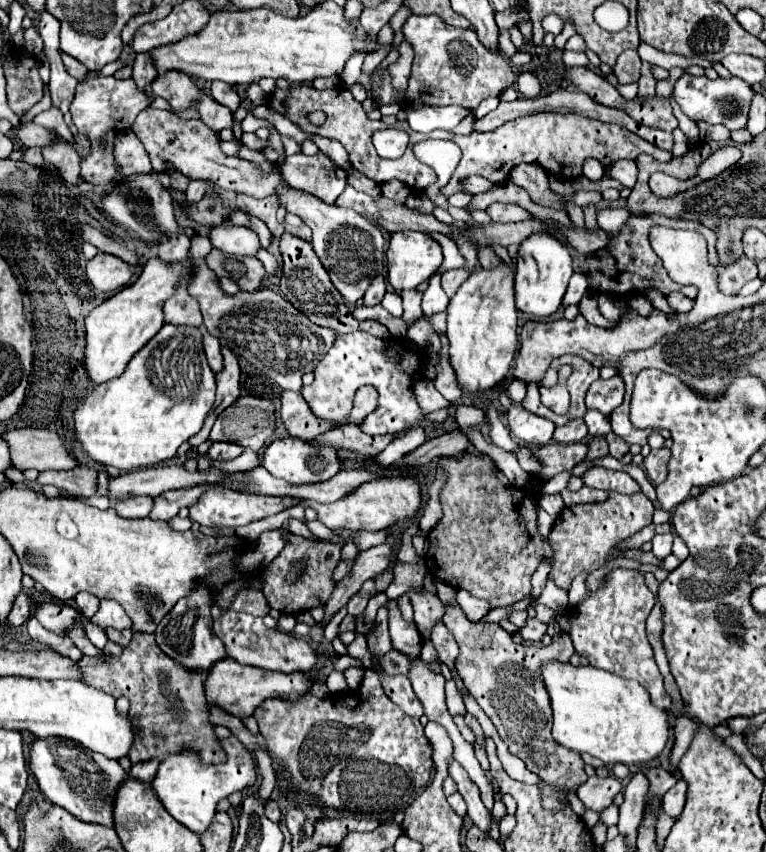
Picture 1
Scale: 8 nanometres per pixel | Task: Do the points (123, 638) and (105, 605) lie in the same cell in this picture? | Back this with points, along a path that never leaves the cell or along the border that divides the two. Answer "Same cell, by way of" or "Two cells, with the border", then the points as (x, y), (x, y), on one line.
Two cells, with the border (105, 629), (109, 627), (118, 630), (132, 628)

